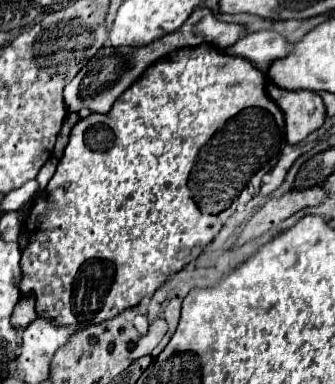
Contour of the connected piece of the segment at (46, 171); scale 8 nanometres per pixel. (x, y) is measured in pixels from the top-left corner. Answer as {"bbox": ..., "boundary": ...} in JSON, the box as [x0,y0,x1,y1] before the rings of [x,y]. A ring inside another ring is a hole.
{"bbox":[36,157,59,193],"boundary":[[[51,157],[40,169],[38,173],[38,177],[36,177],[36,181],[38,181],[38,193],[42,193],[44,189],[46,189],[46,185],[48,185],[48,181],[52,179],[52,176],[54,175],[59,160],[55,157]]]}

